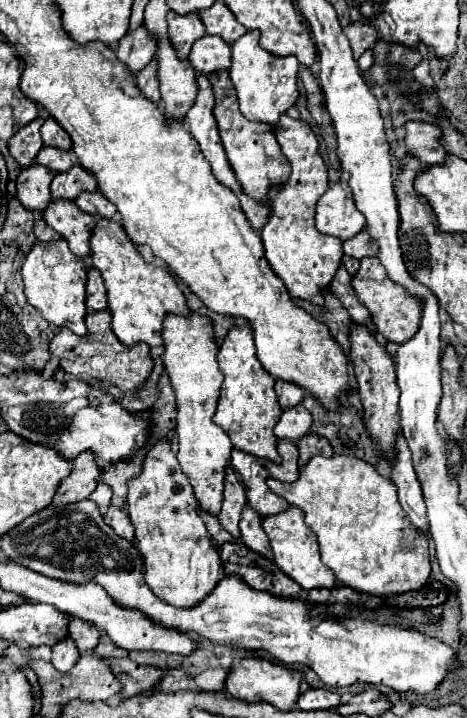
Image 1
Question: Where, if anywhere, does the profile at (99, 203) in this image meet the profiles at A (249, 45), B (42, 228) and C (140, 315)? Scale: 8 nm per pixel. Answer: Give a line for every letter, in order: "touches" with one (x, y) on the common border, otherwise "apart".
A: apart
B: apart
C: touches (103, 217)

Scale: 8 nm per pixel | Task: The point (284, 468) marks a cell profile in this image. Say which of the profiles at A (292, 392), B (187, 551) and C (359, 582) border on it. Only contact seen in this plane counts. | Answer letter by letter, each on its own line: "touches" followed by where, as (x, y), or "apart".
A: apart
B: apart
C: touches (283, 481)

